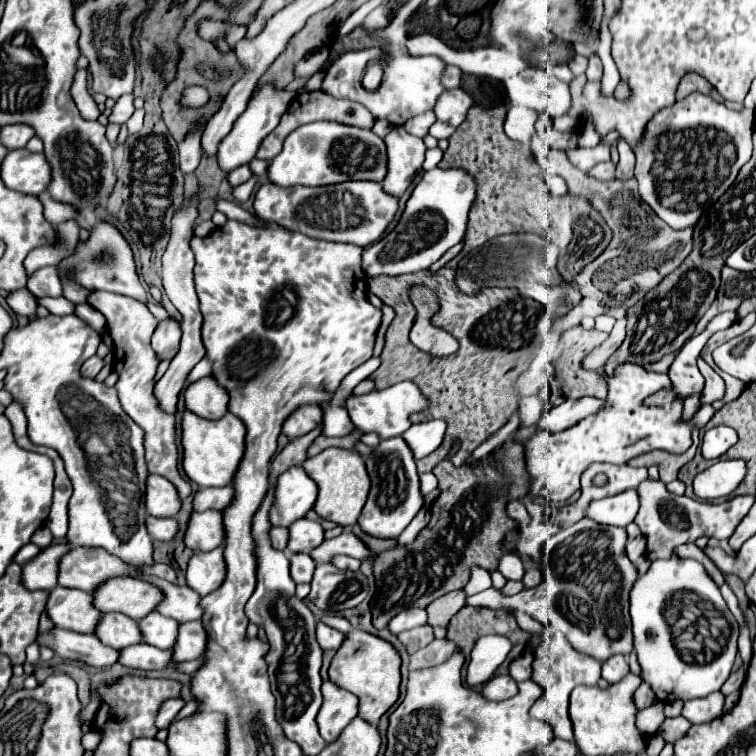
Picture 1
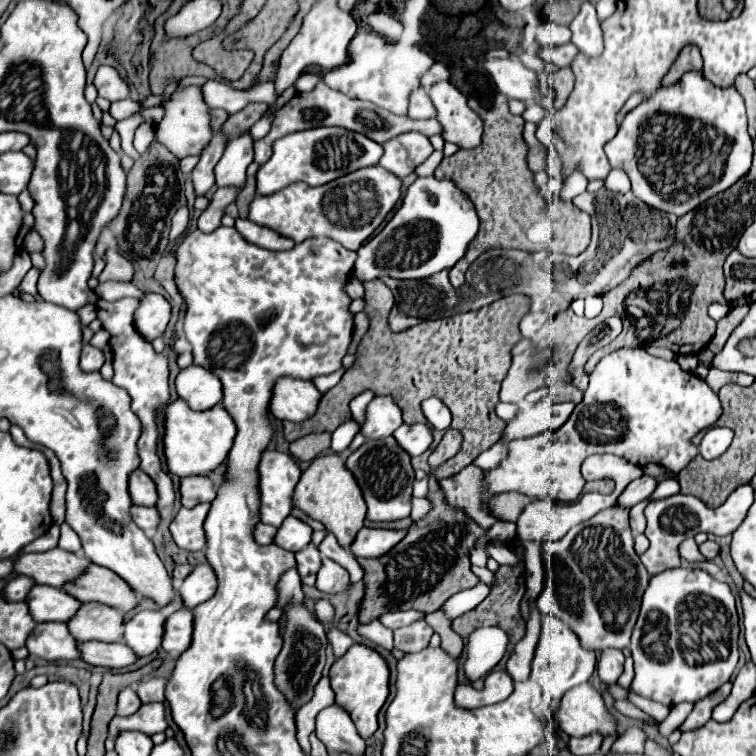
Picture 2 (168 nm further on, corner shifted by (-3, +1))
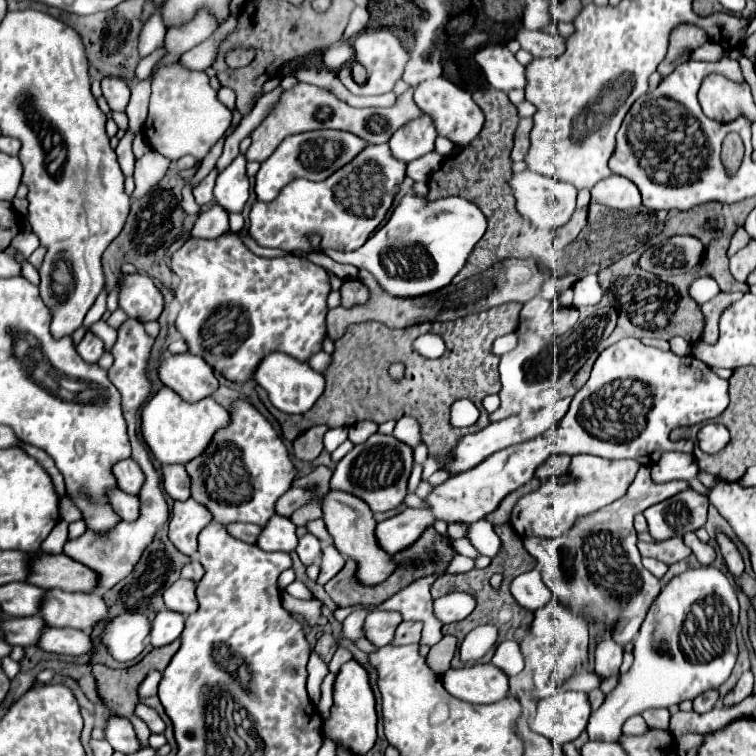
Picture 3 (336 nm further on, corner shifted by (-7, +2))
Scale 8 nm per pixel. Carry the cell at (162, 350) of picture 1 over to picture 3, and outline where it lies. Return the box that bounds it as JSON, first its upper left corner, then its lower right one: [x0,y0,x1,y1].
[118,275,164,323]

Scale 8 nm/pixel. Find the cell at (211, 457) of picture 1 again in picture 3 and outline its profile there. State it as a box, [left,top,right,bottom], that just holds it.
[142,387,230,465]

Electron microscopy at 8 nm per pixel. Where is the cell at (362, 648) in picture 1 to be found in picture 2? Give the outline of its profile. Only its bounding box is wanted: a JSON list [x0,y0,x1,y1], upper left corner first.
[330,644,390,740]

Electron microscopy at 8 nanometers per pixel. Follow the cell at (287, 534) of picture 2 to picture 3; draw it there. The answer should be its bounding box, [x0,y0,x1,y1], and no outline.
[256,515,298,551]

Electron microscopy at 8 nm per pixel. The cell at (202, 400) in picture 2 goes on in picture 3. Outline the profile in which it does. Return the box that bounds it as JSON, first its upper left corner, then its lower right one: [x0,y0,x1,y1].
[158,353,218,403]

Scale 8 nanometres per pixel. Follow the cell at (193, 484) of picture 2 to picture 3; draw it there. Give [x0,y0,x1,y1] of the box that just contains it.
[162,465,190,501]

